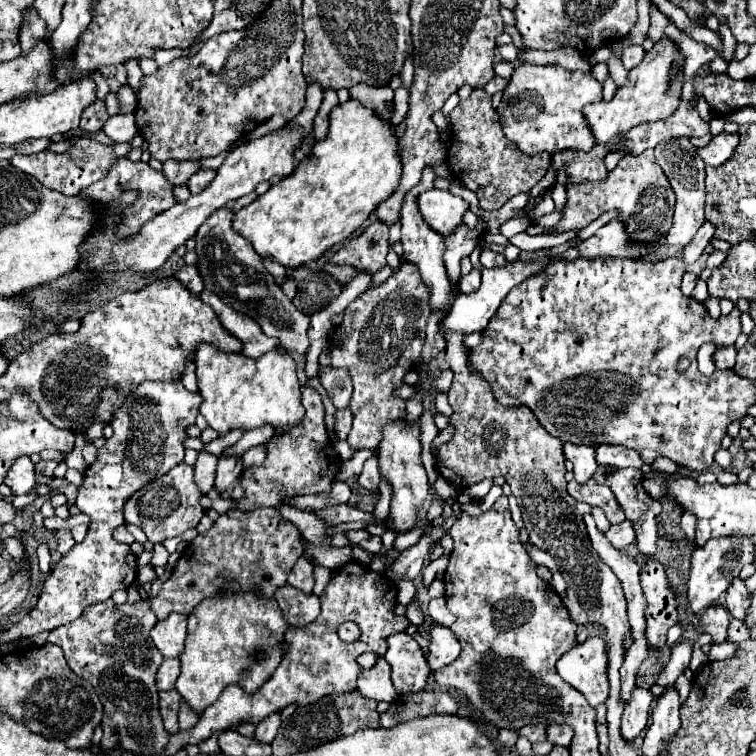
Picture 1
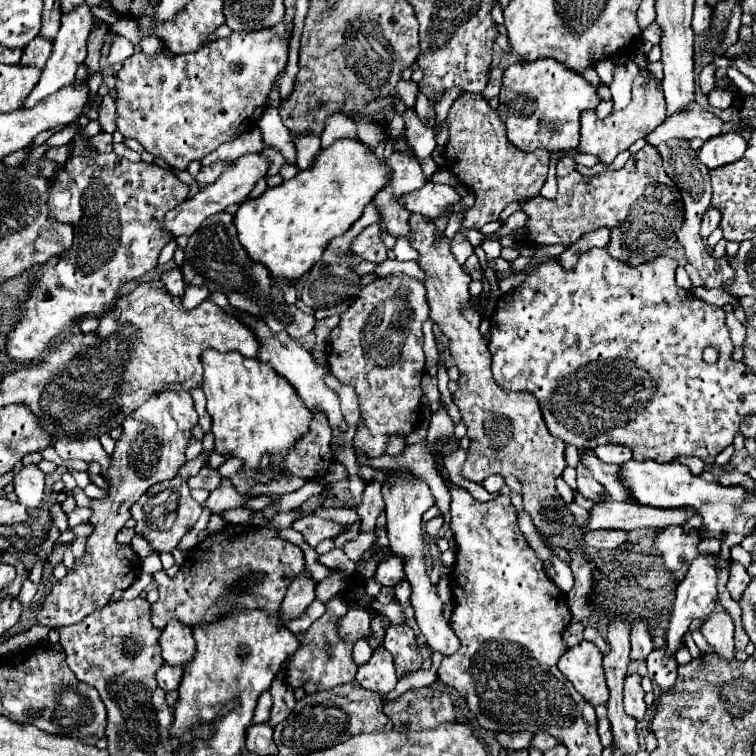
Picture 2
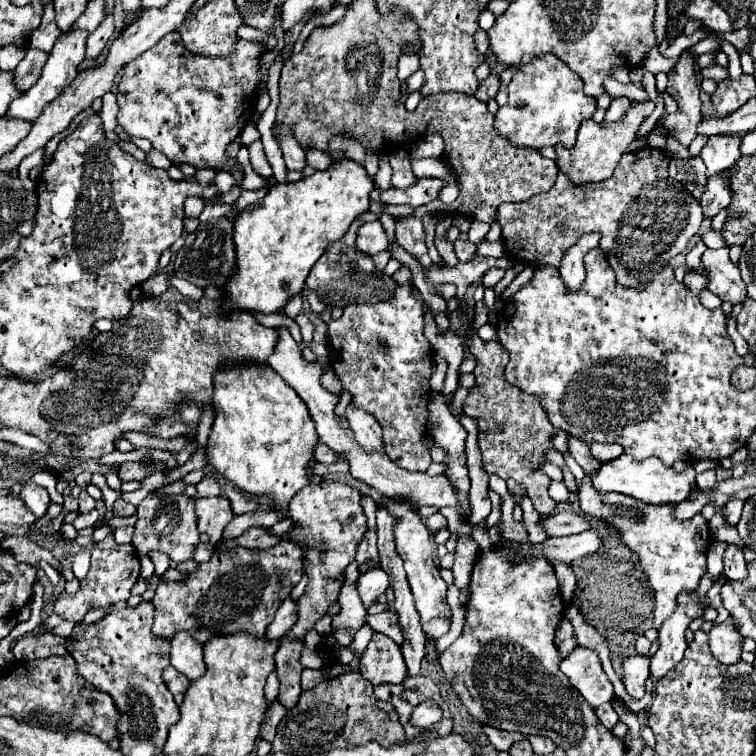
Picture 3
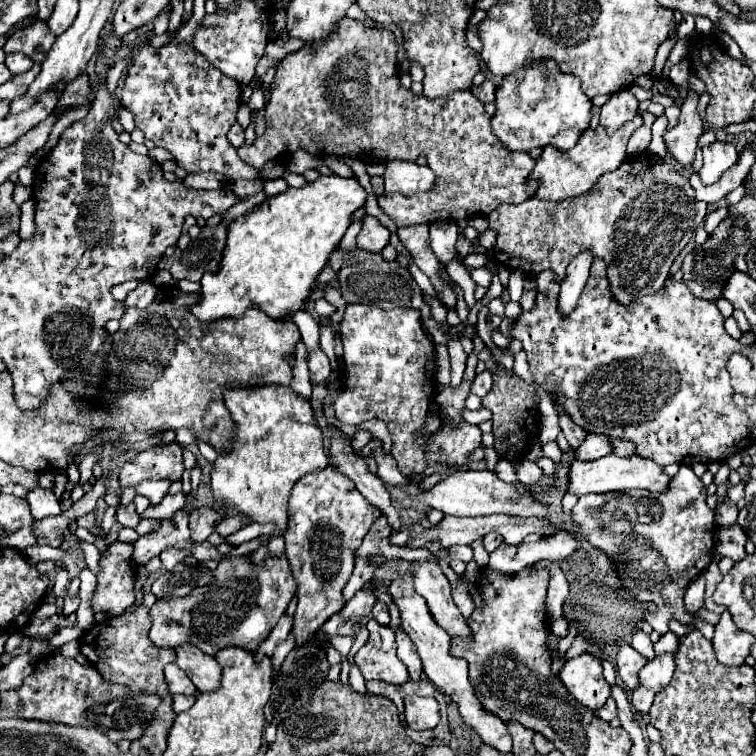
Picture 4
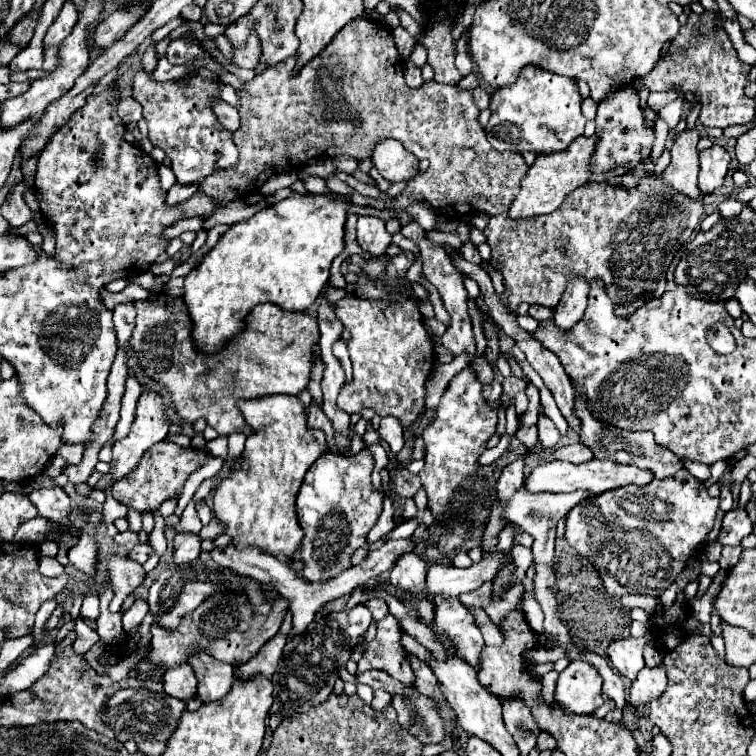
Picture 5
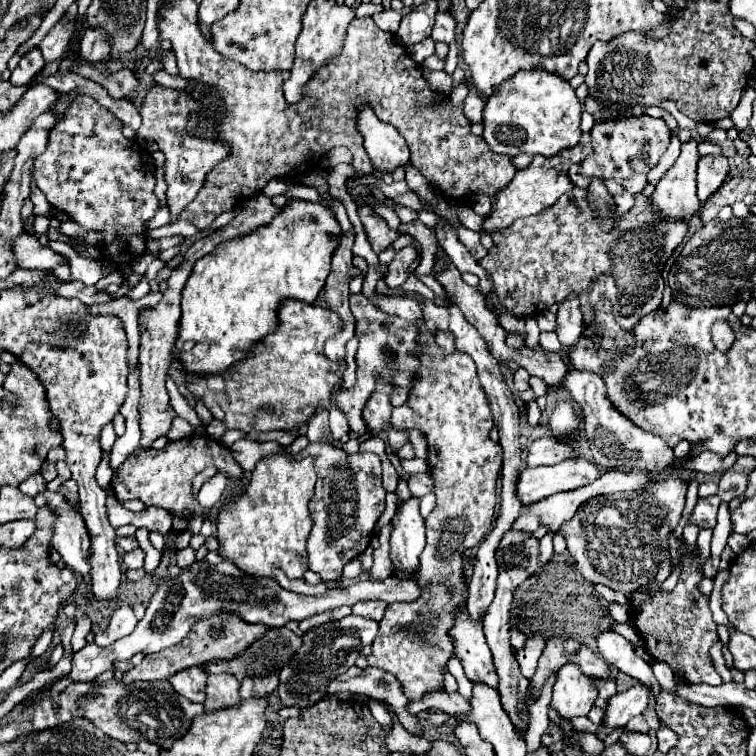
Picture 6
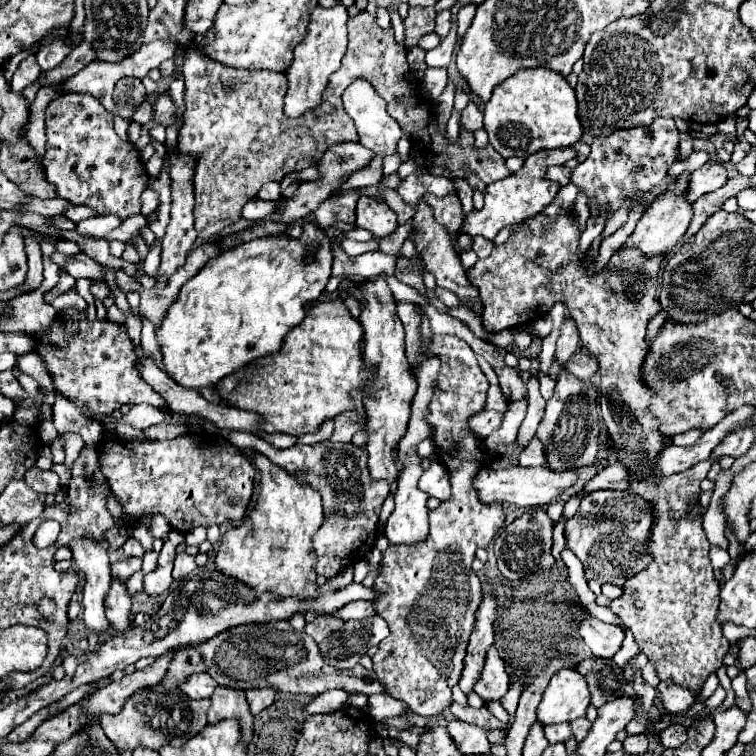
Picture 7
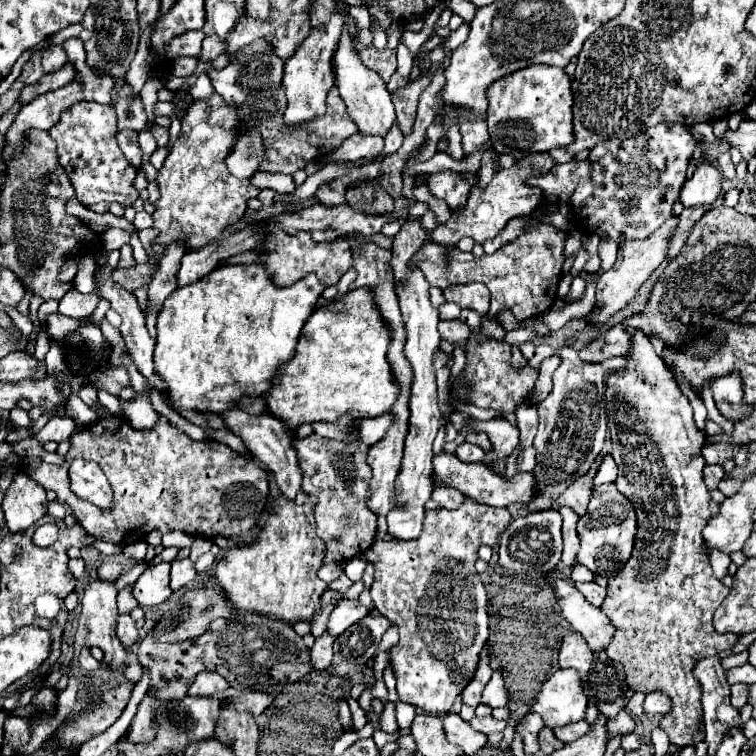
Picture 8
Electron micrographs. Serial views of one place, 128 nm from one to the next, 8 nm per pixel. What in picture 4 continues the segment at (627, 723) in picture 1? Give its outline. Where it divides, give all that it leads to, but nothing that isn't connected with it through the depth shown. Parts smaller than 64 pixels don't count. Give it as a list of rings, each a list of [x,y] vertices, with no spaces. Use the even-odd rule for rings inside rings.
[[[668,631],[655,643],[654,650],[657,655],[674,652],[678,649],[679,643],[680,639],[673,632]],[[628,644],[620,646],[618,656],[616,656],[616,670],[618,670],[618,676],[622,678],[622,682],[626,684],[626,688],[630,688],[630,690],[638,688],[638,670],[646,662],[648,660],[642,654],[638,654],[632,646],[628,646]]]

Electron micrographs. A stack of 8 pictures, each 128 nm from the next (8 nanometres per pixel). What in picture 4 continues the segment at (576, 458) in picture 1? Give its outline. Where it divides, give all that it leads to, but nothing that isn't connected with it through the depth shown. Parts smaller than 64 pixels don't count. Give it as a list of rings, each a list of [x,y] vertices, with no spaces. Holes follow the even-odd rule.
[[[680,466],[678,474],[670,480],[664,492],[638,494],[638,490],[630,490],[630,492],[608,492],[602,496],[590,494],[578,498],[578,504],[572,510],[572,522],[576,530],[582,534],[582,538],[586,538],[590,546],[602,550],[610,558],[618,578],[624,582],[624,588],[628,588],[628,592],[640,602],[656,602],[658,610],[650,614],[648,622],[656,632],[660,634],[668,632],[668,620],[676,618],[682,624],[696,626],[706,640],[712,640],[714,626],[700,619],[696,613],[686,612],[682,596],[686,586],[690,584],[690,578],[694,580],[712,562],[714,530],[716,530],[714,516],[716,512],[706,504],[706,488],[690,466]]]

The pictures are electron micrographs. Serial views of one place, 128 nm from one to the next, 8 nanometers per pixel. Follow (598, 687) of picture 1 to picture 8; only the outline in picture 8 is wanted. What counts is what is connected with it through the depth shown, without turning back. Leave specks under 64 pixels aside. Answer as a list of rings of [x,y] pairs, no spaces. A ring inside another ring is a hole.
[[[572,668],[558,670],[544,682],[532,712],[540,714],[544,726],[560,728],[572,722],[578,722],[586,716],[588,698],[580,686],[580,676]]]

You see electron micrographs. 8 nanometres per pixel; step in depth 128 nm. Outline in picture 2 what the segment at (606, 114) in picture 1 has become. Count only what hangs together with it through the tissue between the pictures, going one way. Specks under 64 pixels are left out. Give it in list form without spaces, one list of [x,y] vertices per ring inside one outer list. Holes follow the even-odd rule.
[[[638,74],[638,78],[634,80],[634,86],[632,86],[632,102],[624,110],[612,112],[604,120],[596,118],[594,110],[586,110],[586,120],[580,122],[582,124],[580,126],[580,146],[574,150],[574,154],[576,152],[594,154],[596,158],[600,158],[600,164],[610,166],[622,150],[630,148],[638,138],[644,138],[658,124],[662,124],[662,120],[666,118],[666,102],[664,102],[662,90],[658,90],[658,86],[648,80],[650,80],[648,74]]]

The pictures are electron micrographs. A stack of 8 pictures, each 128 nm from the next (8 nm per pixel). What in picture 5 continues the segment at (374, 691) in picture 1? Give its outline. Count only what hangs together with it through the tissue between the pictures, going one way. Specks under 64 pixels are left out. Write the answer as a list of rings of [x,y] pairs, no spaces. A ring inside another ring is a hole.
[[[392,614],[384,616],[378,622],[376,638],[366,646],[366,652],[362,660],[358,662],[358,672],[376,668],[386,670],[392,678],[400,680],[404,686],[414,686],[414,670],[410,666],[410,660],[406,656],[404,646],[400,644],[404,630]]]

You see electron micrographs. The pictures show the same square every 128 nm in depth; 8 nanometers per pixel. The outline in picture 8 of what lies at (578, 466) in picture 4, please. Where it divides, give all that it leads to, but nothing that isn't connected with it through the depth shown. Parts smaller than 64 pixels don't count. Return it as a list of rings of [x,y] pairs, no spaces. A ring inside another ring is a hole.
[[[440,452],[434,456],[434,472],[432,472],[432,482],[436,484],[444,484],[444,486],[452,486],[456,490],[460,490],[464,496],[480,502],[480,504],[488,504],[488,506],[508,506],[512,502],[530,502],[532,494],[534,494],[534,478],[530,472],[526,474],[516,474],[514,478],[506,480],[504,476],[496,474],[492,468],[488,468],[486,464],[478,462],[478,464],[464,464],[458,460],[456,454],[450,452]]]

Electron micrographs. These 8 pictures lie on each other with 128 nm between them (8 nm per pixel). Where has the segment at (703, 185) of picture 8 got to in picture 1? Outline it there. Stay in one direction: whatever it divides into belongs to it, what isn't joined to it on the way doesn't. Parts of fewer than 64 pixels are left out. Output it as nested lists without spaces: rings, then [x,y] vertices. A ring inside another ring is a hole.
[[[722,132],[718,136],[712,136],[710,144],[704,146],[704,148],[698,148],[696,152],[704,160],[706,166],[720,166],[720,164],[728,162],[734,156],[738,140],[740,140],[738,134],[726,134],[726,132]]]

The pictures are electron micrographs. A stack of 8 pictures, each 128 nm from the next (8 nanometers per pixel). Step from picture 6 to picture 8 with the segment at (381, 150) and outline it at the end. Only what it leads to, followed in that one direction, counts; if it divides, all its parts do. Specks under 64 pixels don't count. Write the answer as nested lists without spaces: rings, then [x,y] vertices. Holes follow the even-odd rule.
[[[344,24],[338,48],[334,52],[334,72],[336,72],[336,88],[342,96],[342,100],[346,102],[350,116],[358,124],[358,130],[362,134],[380,134],[380,136],[384,136],[390,130],[392,122],[396,120],[392,96],[386,90],[386,82],[378,76],[378,72],[374,72],[374,70],[370,70],[362,64],[356,48],[354,48],[354,38],[348,32],[348,24]]]

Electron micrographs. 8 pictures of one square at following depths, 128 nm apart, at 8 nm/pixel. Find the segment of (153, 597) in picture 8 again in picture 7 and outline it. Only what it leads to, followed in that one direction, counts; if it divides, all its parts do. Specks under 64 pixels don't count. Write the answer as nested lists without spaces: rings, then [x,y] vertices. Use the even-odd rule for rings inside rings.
[[[170,530],[168,540],[164,542],[164,546],[160,550],[156,570],[152,570],[150,574],[144,576],[144,592],[148,596],[160,596],[160,594],[168,592],[168,588],[172,584],[172,564],[174,564],[174,556],[176,556],[176,546],[180,542],[184,542],[184,534]]]

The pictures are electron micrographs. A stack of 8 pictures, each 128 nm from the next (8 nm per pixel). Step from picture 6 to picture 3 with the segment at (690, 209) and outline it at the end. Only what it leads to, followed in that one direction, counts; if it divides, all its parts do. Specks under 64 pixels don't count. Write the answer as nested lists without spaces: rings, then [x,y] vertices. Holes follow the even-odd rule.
[[[684,52],[680,56],[680,62],[670,70],[666,90],[678,102],[678,110],[664,118],[668,138],[678,140],[682,146],[690,146],[690,142],[696,138],[696,128],[702,122],[698,96],[700,88],[690,52]]]

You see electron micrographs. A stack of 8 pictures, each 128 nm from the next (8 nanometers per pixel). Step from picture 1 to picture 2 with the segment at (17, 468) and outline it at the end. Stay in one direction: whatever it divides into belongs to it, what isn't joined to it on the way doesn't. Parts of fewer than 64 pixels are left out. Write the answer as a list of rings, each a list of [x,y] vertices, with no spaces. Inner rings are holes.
[[[34,464],[24,466],[14,478],[14,492],[28,510],[38,510],[44,500],[44,472]]]

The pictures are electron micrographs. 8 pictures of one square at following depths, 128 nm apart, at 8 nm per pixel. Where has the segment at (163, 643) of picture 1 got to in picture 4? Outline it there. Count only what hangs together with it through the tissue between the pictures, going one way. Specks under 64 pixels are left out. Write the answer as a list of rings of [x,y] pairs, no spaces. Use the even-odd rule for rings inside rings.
[[[182,644],[176,648],[178,666],[188,674],[200,694],[214,692],[222,680],[222,666],[216,662],[214,656],[208,656],[200,648],[192,644]]]

